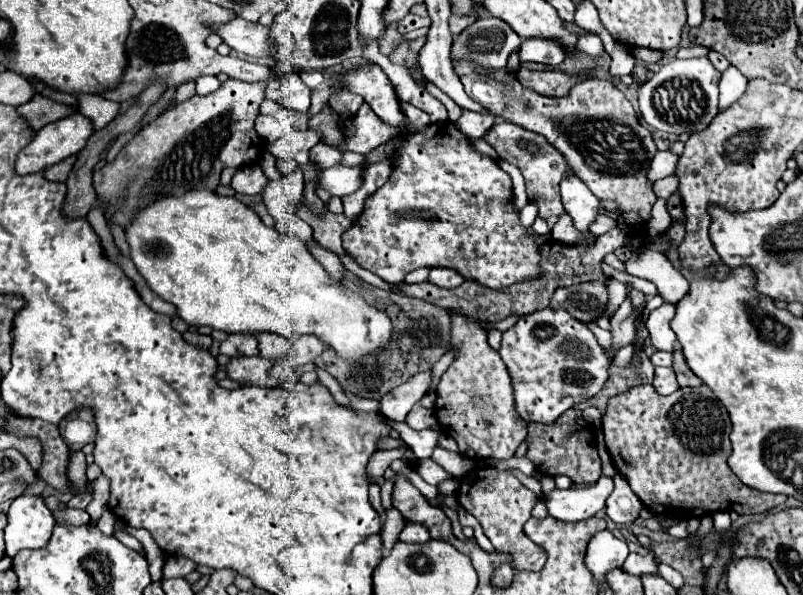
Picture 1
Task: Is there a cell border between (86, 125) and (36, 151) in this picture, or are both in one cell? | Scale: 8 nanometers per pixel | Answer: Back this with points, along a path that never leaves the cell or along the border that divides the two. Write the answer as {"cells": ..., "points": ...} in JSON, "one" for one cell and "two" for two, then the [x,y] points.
{"cells":"one","points":[[60,147],[38,149]]}

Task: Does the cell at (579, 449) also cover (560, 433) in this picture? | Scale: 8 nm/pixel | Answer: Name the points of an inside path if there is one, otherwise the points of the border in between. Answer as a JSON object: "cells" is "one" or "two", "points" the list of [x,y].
{"cells":"one","points":[[568,444]]}

